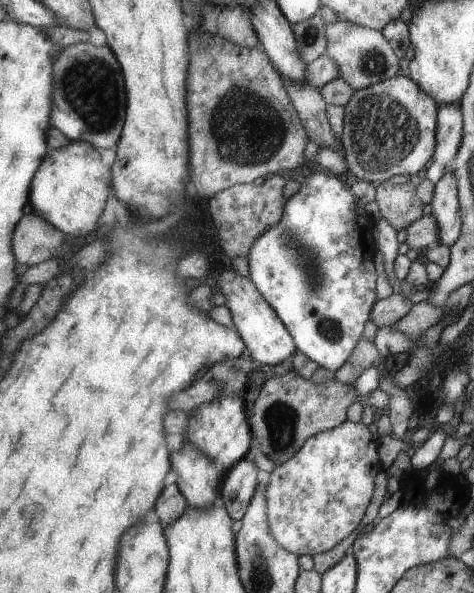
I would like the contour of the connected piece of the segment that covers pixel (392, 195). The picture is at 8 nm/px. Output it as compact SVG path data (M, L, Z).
M378 183L376 201L383 219L387 219L398 231L407 229L423 217L423 205L413 183Z

